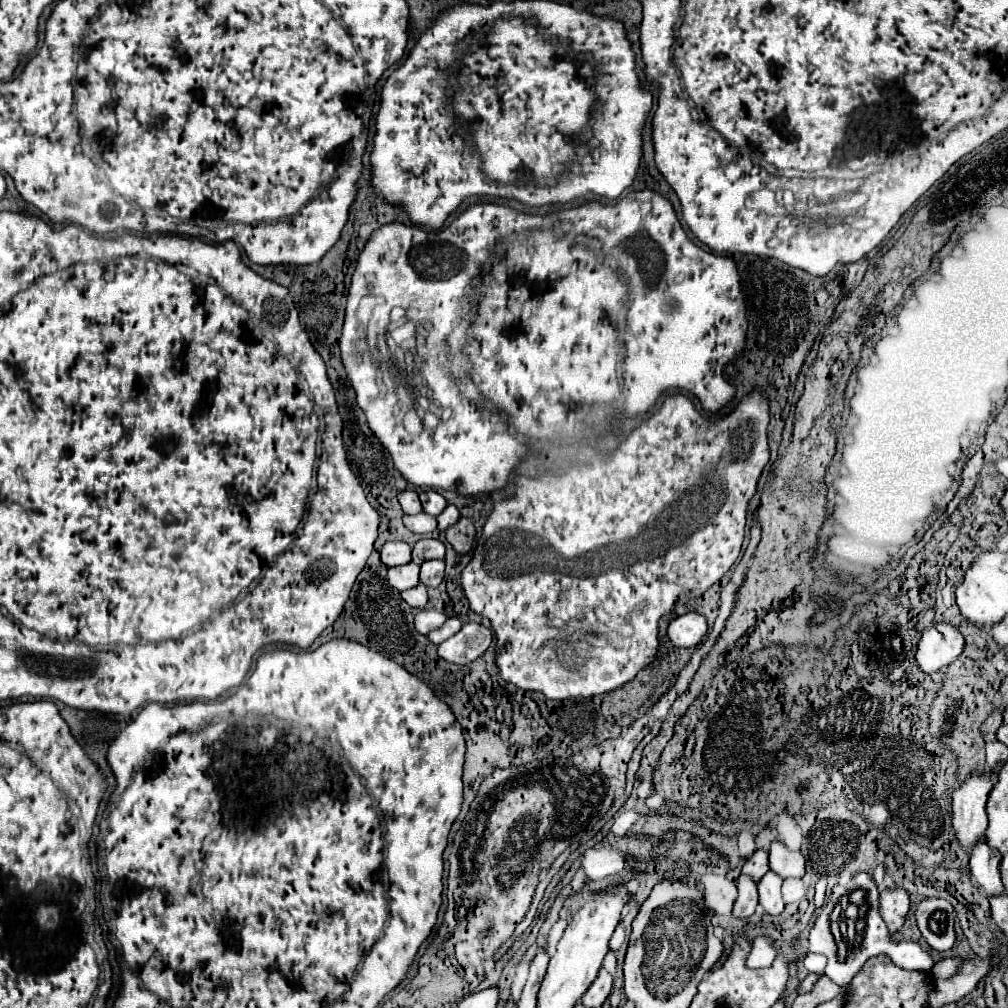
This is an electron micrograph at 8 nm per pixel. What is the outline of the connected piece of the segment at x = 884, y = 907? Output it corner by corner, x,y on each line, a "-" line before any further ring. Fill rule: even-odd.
903,888
883,890
879,894
879,912
891,934
899,932
905,924
905,914
909,910
909,894

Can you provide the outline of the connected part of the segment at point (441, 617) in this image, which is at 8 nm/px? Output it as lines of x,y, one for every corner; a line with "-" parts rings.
419,610
415,614
415,628
421,634
429,634
431,630
439,628
445,620
447,620
447,616
443,612
437,612
437,610

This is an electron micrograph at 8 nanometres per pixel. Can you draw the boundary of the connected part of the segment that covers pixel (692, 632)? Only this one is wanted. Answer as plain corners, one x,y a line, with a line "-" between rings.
699,612
677,616
669,624
669,640
679,648
695,648
707,634
707,620

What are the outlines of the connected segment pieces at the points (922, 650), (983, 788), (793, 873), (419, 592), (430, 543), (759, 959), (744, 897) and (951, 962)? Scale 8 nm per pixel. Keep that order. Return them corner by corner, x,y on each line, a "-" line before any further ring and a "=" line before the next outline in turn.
933,624
923,632
917,646
917,666
925,674
941,672
963,652
965,640
961,632
951,624
=
973,774
973,778
967,778
961,788
953,792
953,830
965,852
971,852
985,836
985,804
991,788
993,784
987,776
=
771,842
769,866
781,878
801,878
805,874
805,858
801,852
791,852
781,842
=
417,584
415,588
401,592
401,598
413,608
425,608
427,606
427,588
=
425,538
425,540
419,540
415,546
413,546
413,562
415,564
423,564
427,560
433,560
433,558
445,558
445,546
435,540
435,538
=
757,936
753,940
753,950
747,958
747,966
749,968
769,968
775,956
777,956
775,940
769,936
=
741,874
737,880
737,888
739,888
739,896
737,896
735,906
733,906
733,916
735,918
747,918
757,908
757,898
759,898
757,896
757,884
749,876
=
943,958
933,966
931,972
933,972
935,978
949,978
949,976
953,976
957,972
961,962
963,962
961,958

